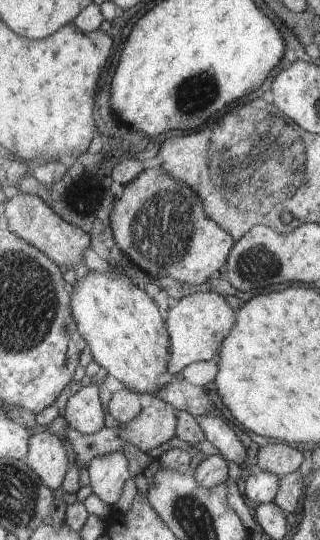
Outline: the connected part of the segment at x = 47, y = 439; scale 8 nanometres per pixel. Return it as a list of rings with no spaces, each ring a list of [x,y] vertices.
[[[41,428],[31,435],[24,465],[29,466],[43,485],[53,492],[61,487],[65,479],[65,473],[69,469],[69,457],[55,434]]]

